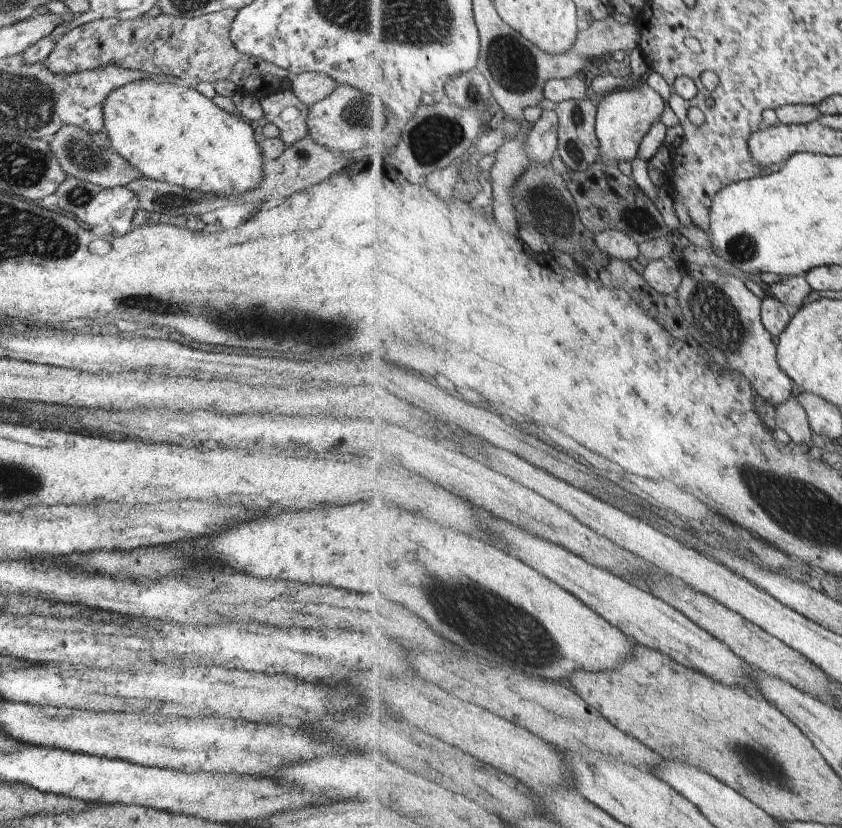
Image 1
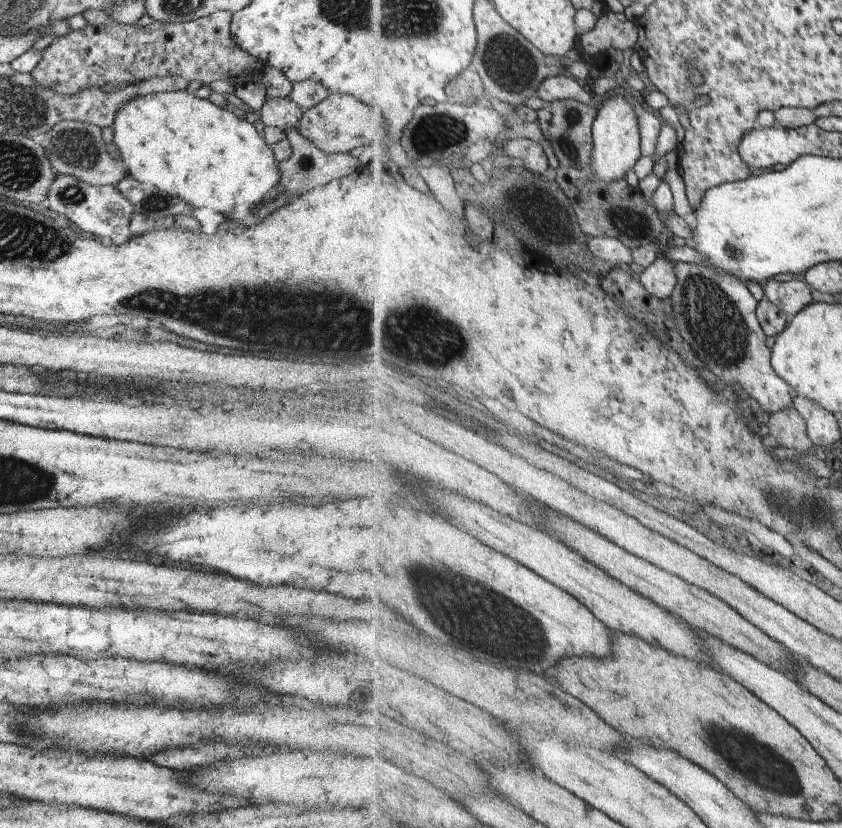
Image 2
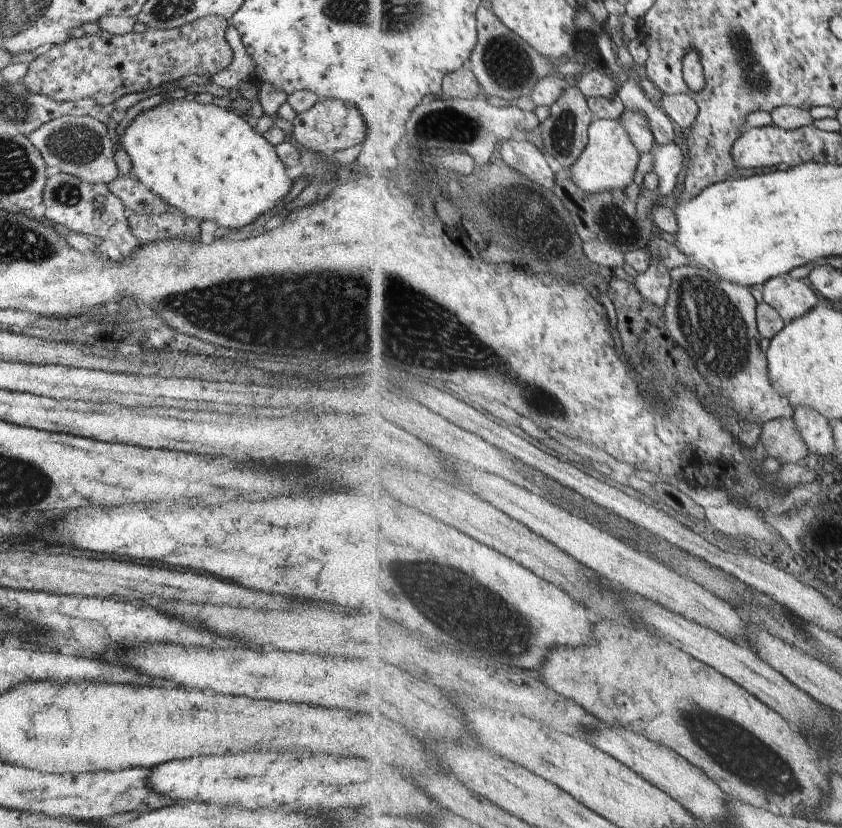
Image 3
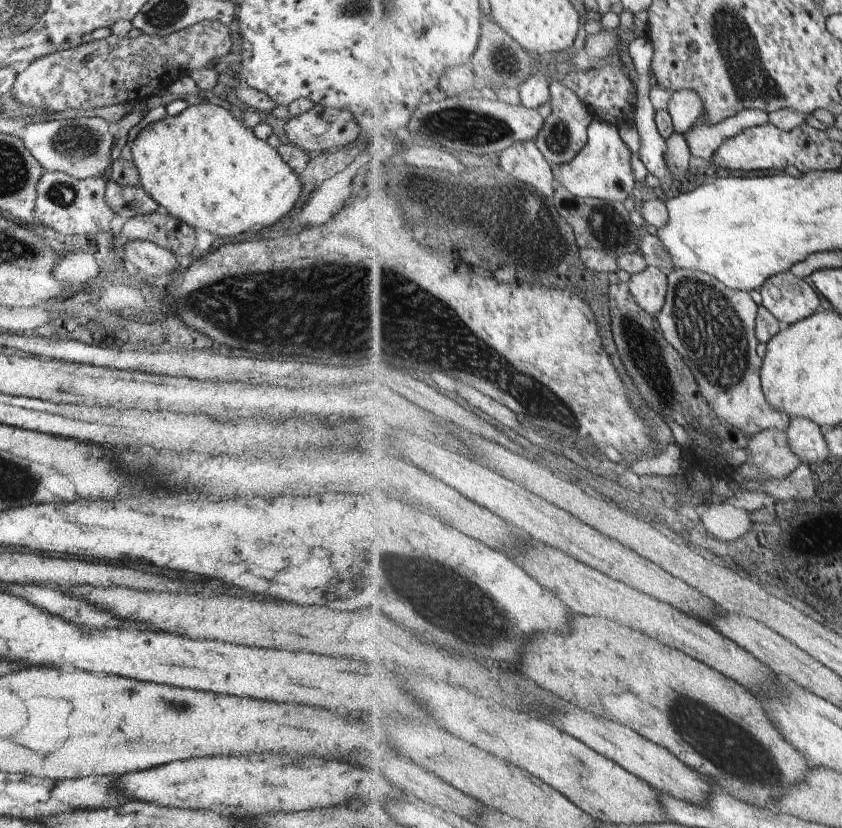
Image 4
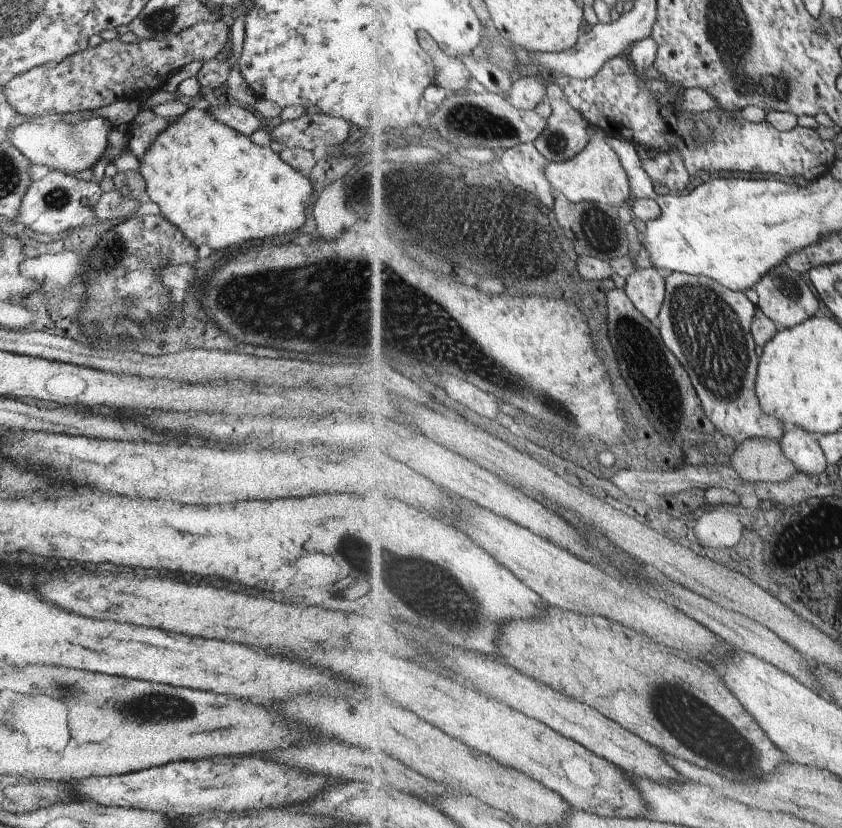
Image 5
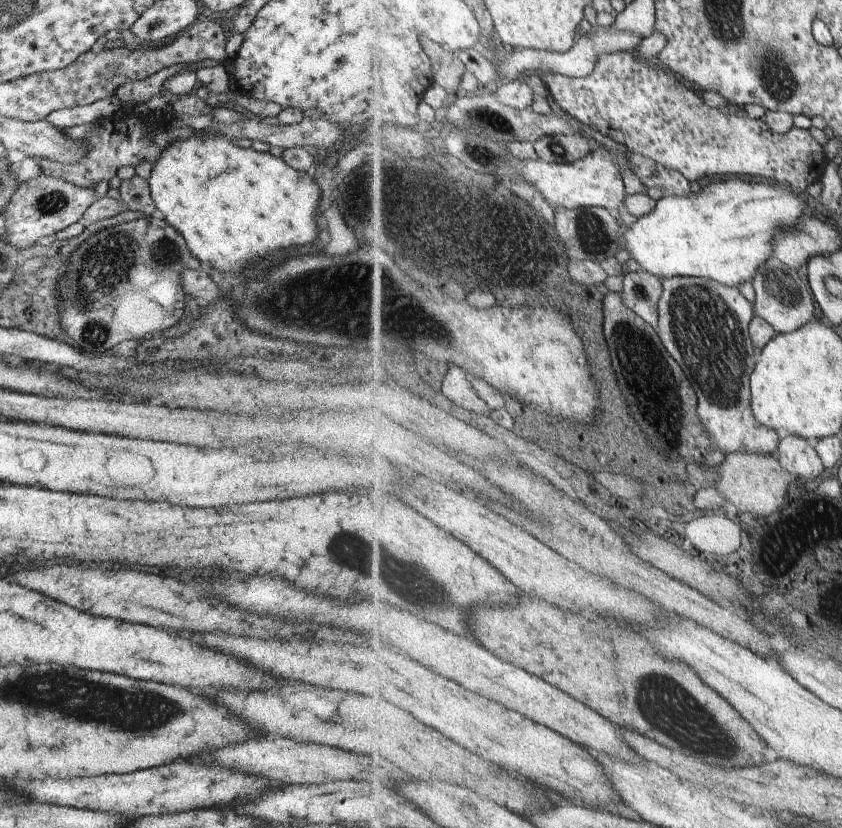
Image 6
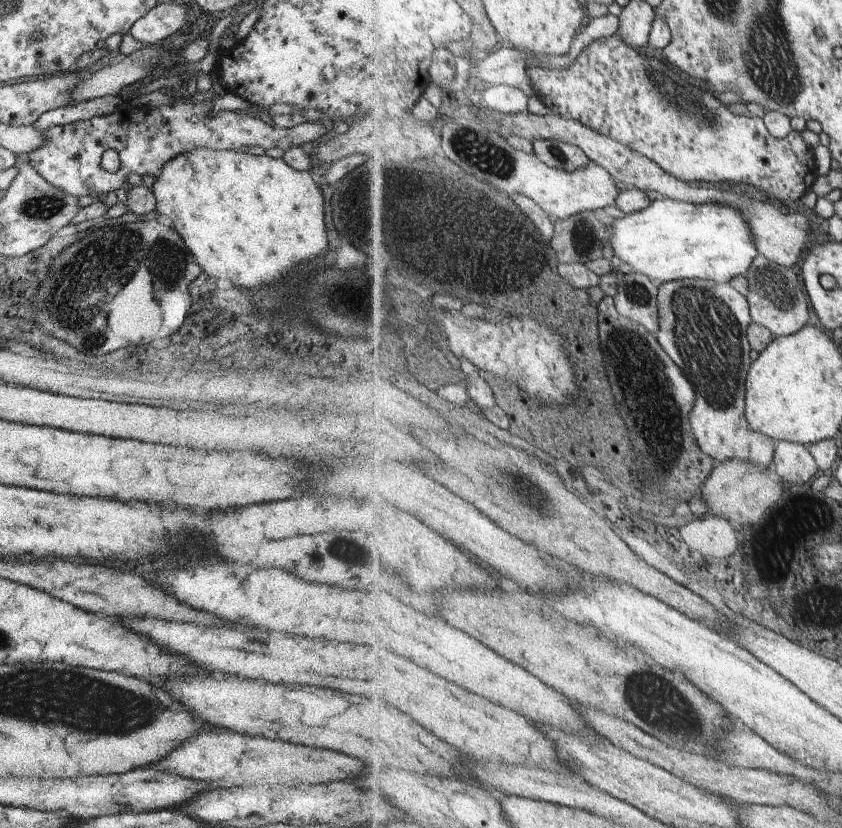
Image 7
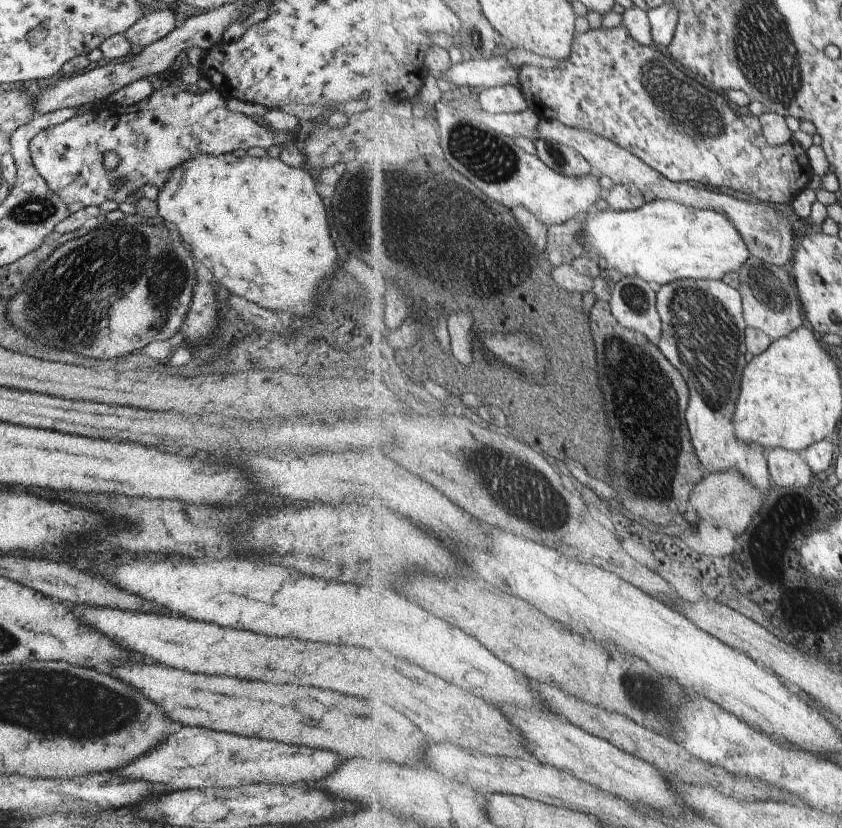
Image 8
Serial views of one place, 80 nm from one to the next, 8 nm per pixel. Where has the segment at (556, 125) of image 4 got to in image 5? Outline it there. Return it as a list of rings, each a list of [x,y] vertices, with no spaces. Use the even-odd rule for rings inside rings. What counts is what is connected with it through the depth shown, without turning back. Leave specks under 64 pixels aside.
[[[555,82],[548,84],[547,101],[550,103],[552,114],[548,118],[545,132],[534,142],[537,150],[551,163],[567,162],[583,152],[590,143],[587,130],[591,128],[590,122],[579,109],[576,109],[566,95],[566,92]]]

